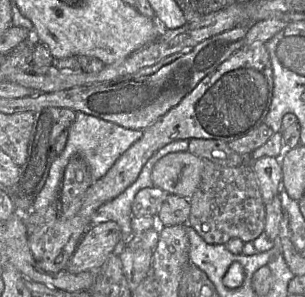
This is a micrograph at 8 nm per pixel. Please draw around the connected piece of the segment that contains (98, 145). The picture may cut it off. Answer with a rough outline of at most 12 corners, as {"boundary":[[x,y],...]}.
{"boundary":[[83,112],[68,127],[65,149],[53,161],[33,211],[58,202],[73,156],[86,162],[92,182],[140,139]]}

